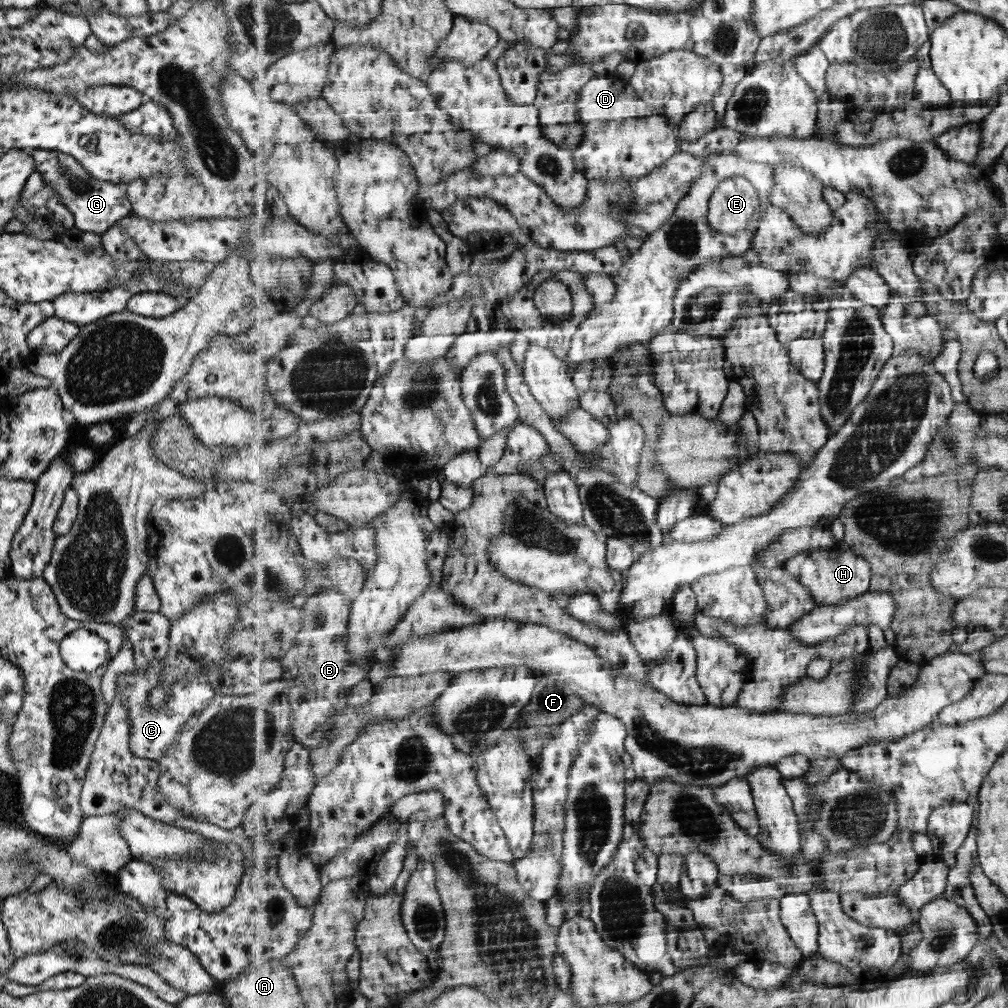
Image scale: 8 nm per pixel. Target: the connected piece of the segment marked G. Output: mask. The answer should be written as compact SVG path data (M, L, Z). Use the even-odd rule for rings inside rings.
M33 148L26 150L27 153L31 155L34 172L57 192L61 205L71 213L75 229L103 234L115 221L131 213L124 184L92 178L78 160L64 152Z

